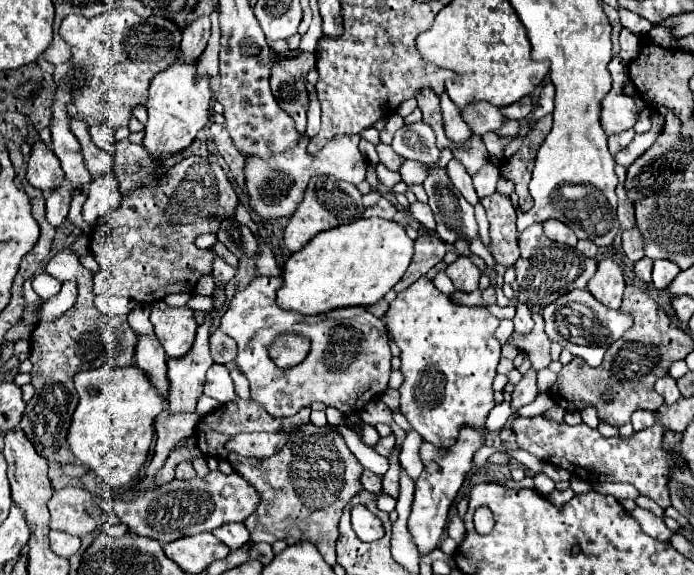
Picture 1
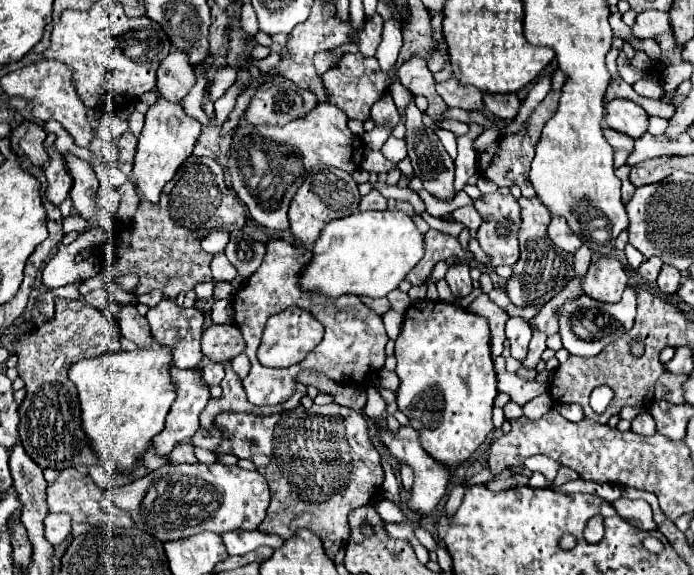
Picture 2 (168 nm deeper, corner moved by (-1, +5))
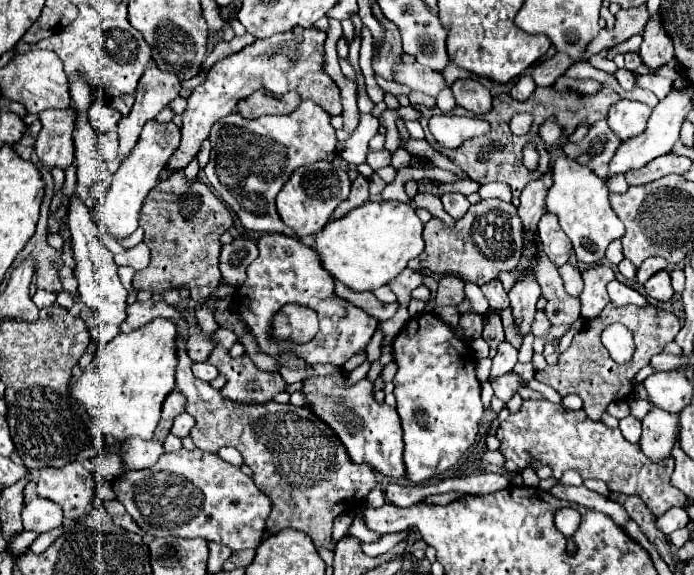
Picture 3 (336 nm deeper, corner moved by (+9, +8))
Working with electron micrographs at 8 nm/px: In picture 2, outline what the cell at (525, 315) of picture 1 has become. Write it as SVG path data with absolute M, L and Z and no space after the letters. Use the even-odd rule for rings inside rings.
M510 318L506 322L506 336L510 340L512 356L518 358L518 360L524 360L526 352L528 352L530 338L532 338L532 328L530 328L528 320L524 320L524 318Z

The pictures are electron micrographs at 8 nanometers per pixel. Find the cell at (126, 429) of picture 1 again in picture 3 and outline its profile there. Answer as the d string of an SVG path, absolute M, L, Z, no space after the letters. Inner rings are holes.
M154 319L148 327L120 333L112 341L98 345L92 363L70 391L88 409L102 435L110 435L118 443L128 437L152 439L162 403L176 387L176 339L178 329L170 319Z

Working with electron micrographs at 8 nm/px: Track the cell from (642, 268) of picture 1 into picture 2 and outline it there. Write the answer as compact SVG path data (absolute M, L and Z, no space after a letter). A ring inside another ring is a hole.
M648 258L642 262L642 266L638 268L638 274L648 280L648 282L654 282L658 272L660 272L660 266L662 266L662 260L660 258Z

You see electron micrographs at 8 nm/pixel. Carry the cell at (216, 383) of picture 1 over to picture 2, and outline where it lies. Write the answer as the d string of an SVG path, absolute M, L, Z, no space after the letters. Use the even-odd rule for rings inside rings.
M208 362L204 366L204 382L208 386L216 386L220 384L224 378L224 366L222 364L216 364L216 362Z

